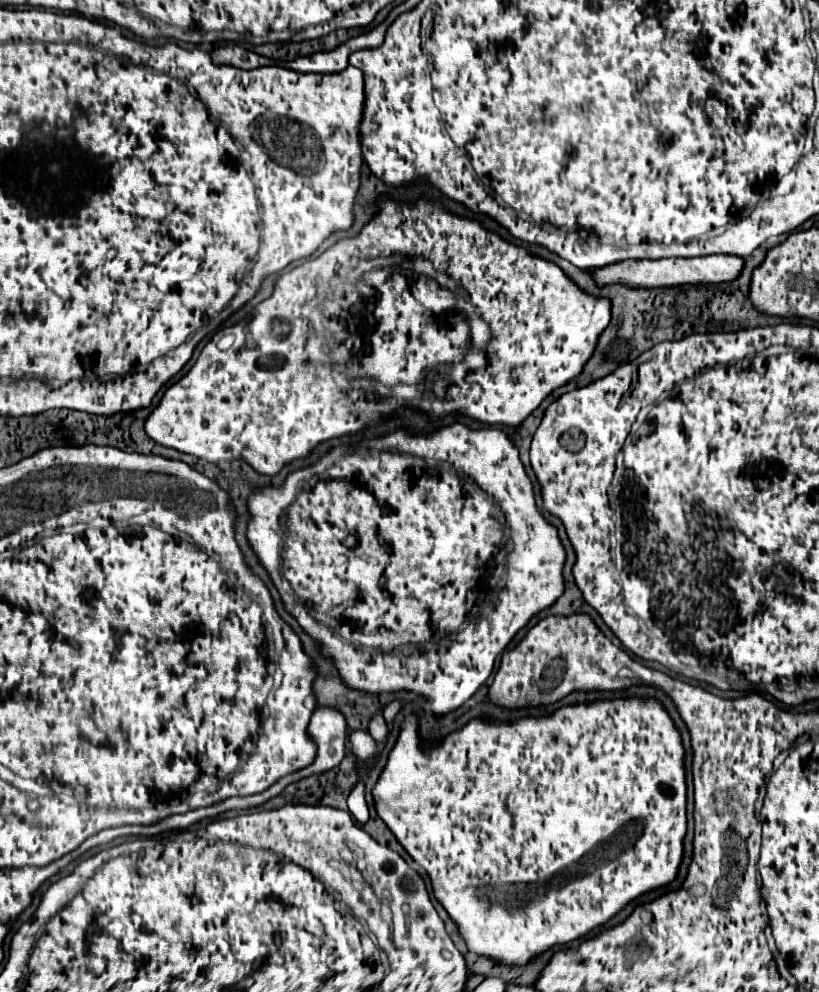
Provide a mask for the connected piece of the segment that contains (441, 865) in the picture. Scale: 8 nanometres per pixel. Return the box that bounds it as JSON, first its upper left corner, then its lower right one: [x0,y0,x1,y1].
[373,698,687,966]

